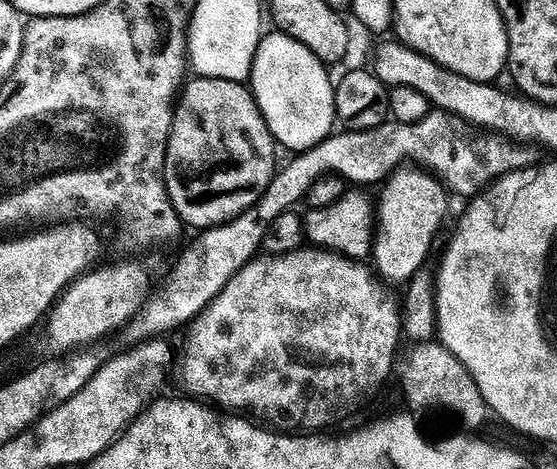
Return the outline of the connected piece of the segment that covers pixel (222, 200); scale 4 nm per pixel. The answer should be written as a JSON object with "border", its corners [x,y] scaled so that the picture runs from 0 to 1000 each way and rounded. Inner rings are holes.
{"border":[[[354,162],[348,168],[348,175],[345,168],[327,190],[314,226],[311,277],[303,286],[303,313],[296,326],[296,399],[327,475],[334,484],[355,482],[355,493],[366,495],[422,471],[433,456],[443,454],[461,437],[501,362],[499,313],[494,309],[490,284],[483,279],[483,269],[476,262],[476,252],[461,228],[461,215],[454,209],[445,181],[409,175],[399,166]],[[397,371],[422,375],[425,392],[411,405],[408,401],[382,405],[379,401],[382,384]],[[354,388],[357,388],[357,414],[336,414],[339,418],[336,426],[325,409],[325,392],[354,392]]]}

